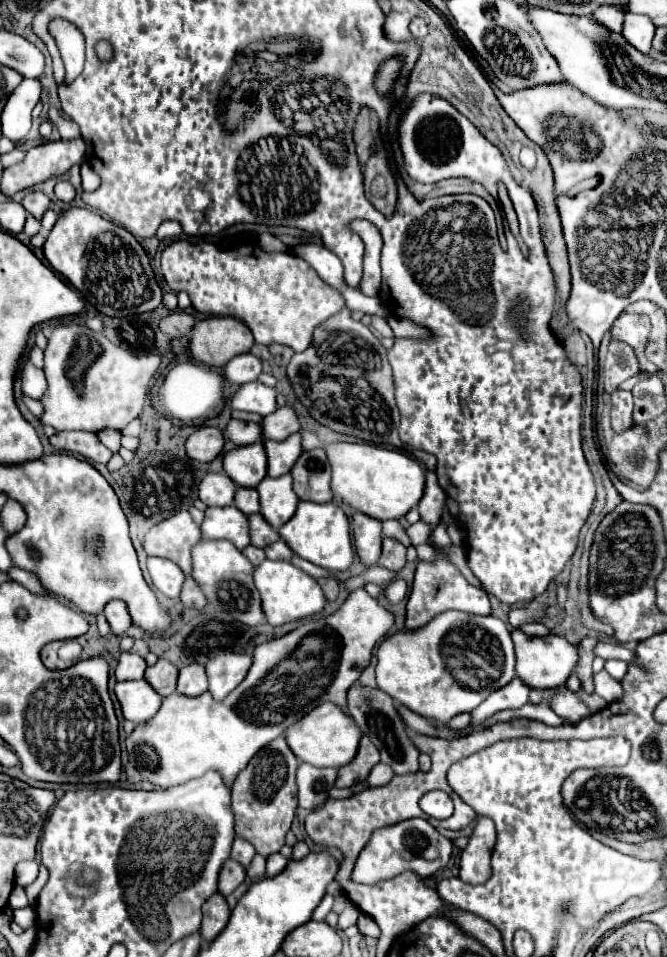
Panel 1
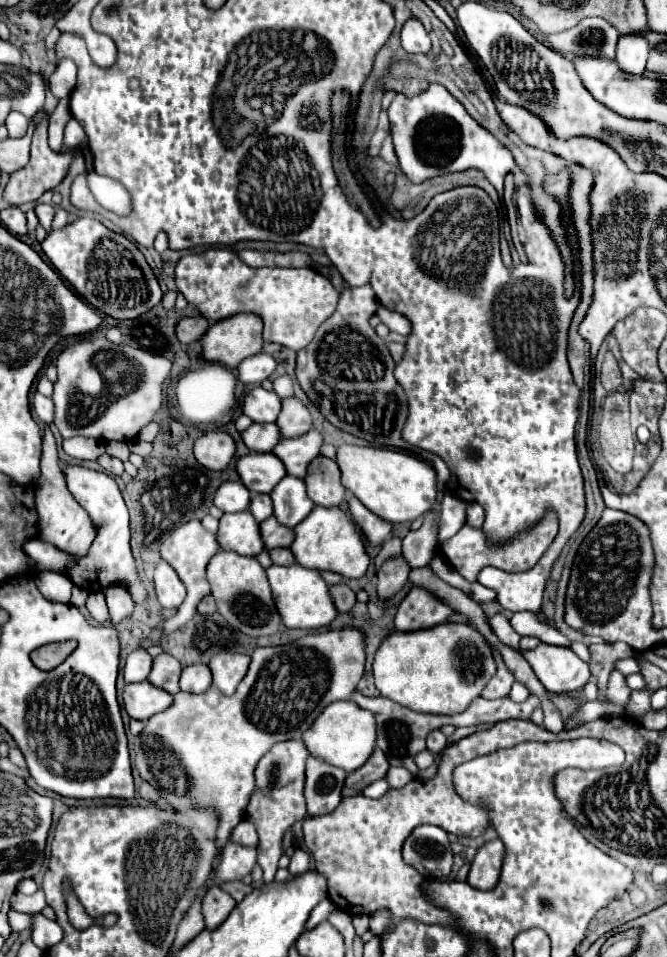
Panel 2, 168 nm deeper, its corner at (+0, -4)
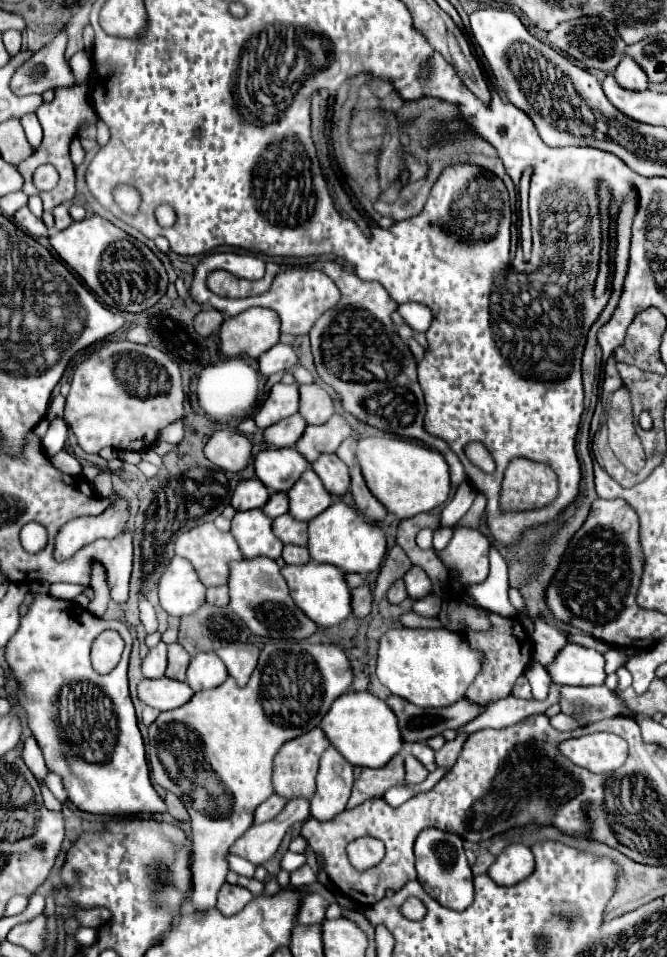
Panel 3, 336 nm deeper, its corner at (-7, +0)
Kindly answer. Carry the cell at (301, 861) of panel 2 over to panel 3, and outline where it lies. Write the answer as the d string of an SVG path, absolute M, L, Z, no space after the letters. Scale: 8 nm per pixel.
M304 865L304 867L296 869L294 873L290 873L290 887L292 889L304 889L304 887L316 883L316 881L318 881L316 873L308 865Z

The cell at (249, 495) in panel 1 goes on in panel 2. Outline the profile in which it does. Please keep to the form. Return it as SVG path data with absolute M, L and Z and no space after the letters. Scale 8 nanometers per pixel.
M253 493L251 495L251 503L249 503L249 513L255 517L255 521L265 521L267 517L273 515L273 505L271 505L271 497L269 495L259 495Z

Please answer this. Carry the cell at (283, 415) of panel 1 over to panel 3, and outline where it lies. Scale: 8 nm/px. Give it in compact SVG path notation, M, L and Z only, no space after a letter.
M300 385L300 413L308 425L322 425L334 415L334 399L318 385Z

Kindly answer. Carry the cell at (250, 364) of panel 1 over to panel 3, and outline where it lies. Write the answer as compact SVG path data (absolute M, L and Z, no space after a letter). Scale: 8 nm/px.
M278 343L274 345L274 349L268 349L266 353L262 353L262 357L258 357L258 363L260 363L262 375L274 375L294 367L298 363L298 355L290 345Z

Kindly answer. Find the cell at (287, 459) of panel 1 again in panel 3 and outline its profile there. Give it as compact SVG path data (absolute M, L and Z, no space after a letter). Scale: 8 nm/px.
M334 413L330 421L322 425L306 427L302 439L296 443L296 449L306 457L308 463L316 461L322 453L336 453L340 443L352 435L352 427L348 421Z

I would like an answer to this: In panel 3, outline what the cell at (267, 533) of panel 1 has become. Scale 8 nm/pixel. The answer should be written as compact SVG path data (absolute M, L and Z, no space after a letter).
M288 513L286 515L280 515L274 519L272 523L272 529L274 529L274 535L284 543L284 545L300 545L304 547L308 543L308 523L304 521L296 521L294 517L290 517Z

